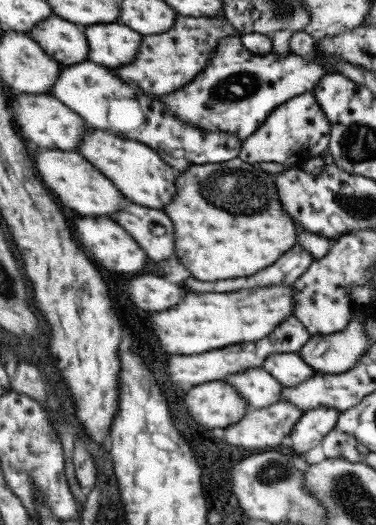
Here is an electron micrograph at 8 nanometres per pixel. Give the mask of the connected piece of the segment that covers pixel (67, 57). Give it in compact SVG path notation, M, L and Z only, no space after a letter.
M49 16L29 30L29 38L61 64L77 64L87 60L87 42L79 26L67 24L57 16Z

